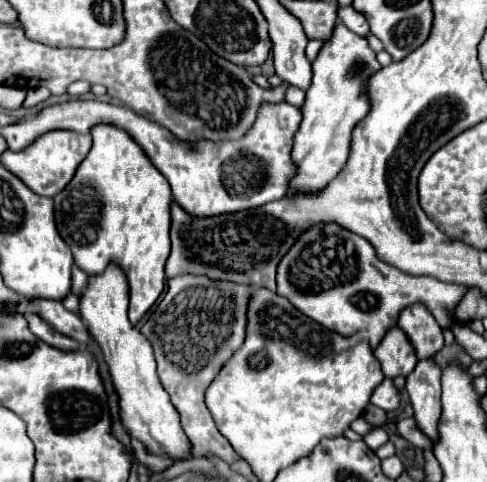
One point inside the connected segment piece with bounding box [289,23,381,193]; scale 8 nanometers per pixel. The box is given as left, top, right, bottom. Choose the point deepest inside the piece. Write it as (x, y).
(336, 102)

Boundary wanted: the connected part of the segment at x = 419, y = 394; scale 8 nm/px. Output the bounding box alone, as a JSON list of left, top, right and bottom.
[405,359,441,445]

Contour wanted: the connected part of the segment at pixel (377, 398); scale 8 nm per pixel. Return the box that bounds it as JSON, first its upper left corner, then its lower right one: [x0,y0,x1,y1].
[371,379,399,411]

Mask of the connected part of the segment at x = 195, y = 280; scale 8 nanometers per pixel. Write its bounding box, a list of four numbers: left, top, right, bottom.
[141,277,251,459]

